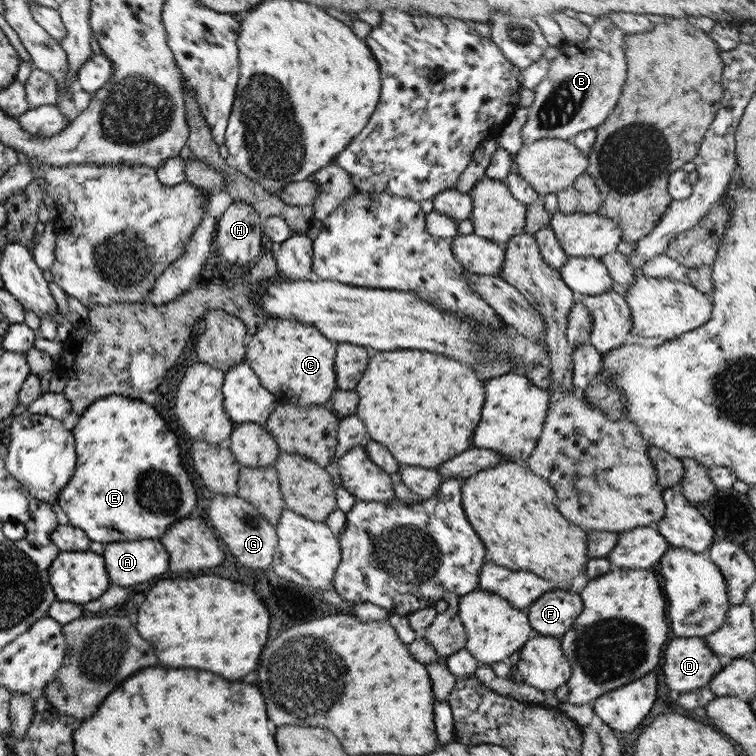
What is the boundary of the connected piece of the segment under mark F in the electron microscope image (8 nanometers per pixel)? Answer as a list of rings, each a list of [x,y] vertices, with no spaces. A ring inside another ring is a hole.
[[[551,588],[549,591],[540,594],[525,609],[525,612],[528,616],[529,626],[539,635],[559,637],[570,629],[571,623],[575,620],[579,612],[581,612],[581,609],[582,600],[578,594],[565,589]]]

